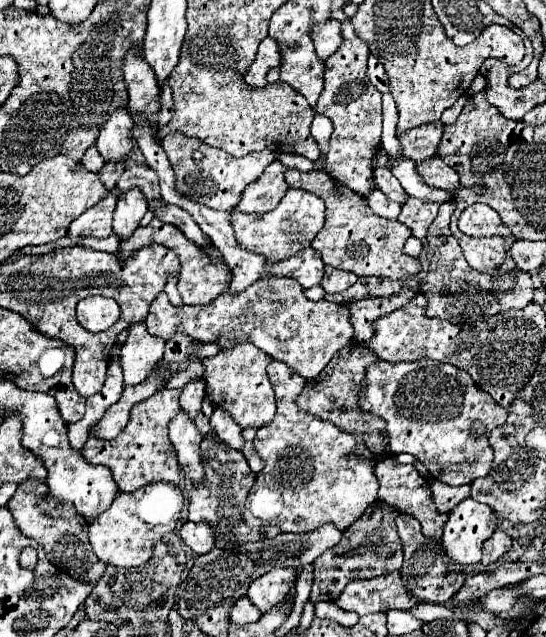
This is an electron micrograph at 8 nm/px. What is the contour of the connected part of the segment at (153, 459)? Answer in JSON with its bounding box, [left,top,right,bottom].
[82,388,180,492]

